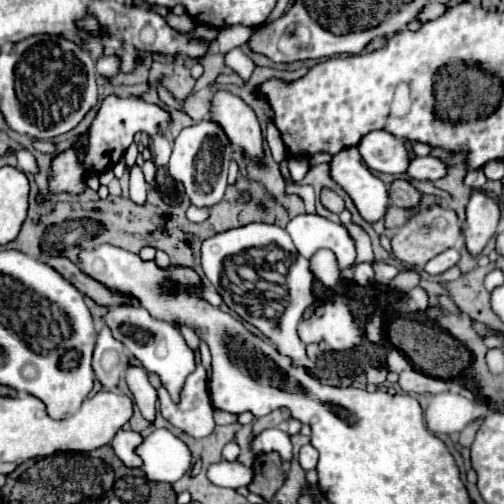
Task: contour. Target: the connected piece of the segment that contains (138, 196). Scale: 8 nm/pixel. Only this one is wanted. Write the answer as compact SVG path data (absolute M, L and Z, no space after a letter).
M135 165L131 169L129 177L131 177L131 187L129 187L131 189L131 201L137 203L137 205L145 205L145 201L147 201L147 187L143 185L143 173L141 173L141 169Z

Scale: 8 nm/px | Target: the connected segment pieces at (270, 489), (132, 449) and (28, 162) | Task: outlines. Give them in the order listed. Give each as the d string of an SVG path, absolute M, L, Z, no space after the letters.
M277 453L257 455L253 463L253 471L255 477L249 483L249 491L261 495L269 503L285 481L285 473L281 469L281 457Z
M121 429L113 439L113 451L127 467L141 467L141 457L137 457L137 445L141 445L143 437L135 431Z
M21 149L21 151L17 153L17 161L19 161L19 169L29 171L29 173L35 173L35 171L37 171L37 163L35 163L33 155L31 155L27 149Z

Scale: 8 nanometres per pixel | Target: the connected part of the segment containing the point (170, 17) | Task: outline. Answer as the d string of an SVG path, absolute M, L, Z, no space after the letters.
M169 10L165 19L171 27L177 29L180 33L189 33L189 31L193 31L195 28L195 23L189 15L185 15L185 17L178 17Z

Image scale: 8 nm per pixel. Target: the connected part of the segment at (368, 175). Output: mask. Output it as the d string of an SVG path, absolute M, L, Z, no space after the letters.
M349 147L333 155L331 177L353 199L357 211L367 223L375 223L387 215L387 209L391 207L389 189L379 177L363 167L357 147Z

